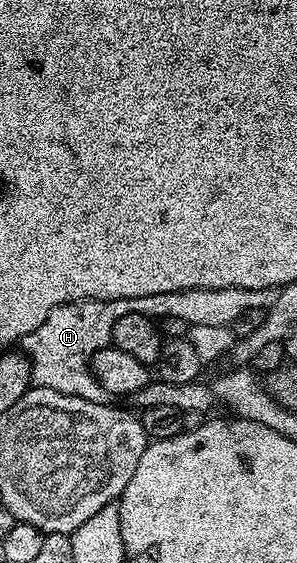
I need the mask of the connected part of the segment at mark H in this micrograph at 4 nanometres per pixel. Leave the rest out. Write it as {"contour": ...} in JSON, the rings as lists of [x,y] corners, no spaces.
{"contour":[[[221,287],[220,289],[186,289],[185,291],[169,291],[139,297],[133,302],[125,299],[116,301],[74,301],[68,305],[49,311],[45,323],[37,327],[37,331],[29,331],[29,335],[21,338],[22,352],[27,354],[31,364],[31,385],[41,389],[52,389],[61,395],[73,395],[85,399],[89,403],[108,404],[109,394],[101,383],[89,371],[91,356],[97,351],[111,345],[113,323],[126,313],[134,312],[152,319],[165,315],[177,315],[177,319],[185,319],[188,326],[228,327],[234,326],[235,320],[245,311],[269,308],[275,301],[276,290],[273,289],[238,289],[237,287]]]}

